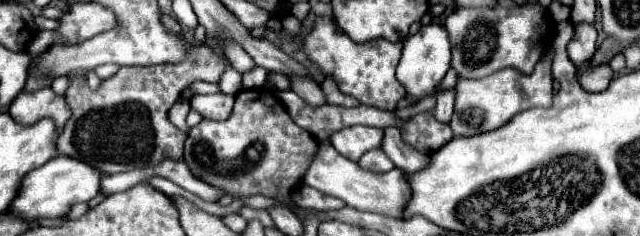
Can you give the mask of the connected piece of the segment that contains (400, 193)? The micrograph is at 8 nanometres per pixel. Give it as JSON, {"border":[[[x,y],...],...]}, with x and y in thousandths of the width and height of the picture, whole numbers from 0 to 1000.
{"border":[[[513,597],[497,606],[497,648],[491,648],[481,725],[472,750],[472,775],[497,801],[506,826],[528,835],[541,869],[566,894],[581,894],[581,903],[597,903],[606,919],[628,919],[628,886],[641,835],[638,775],[631,767],[631,733],[625,716],[613,716],[606,733],[575,733],[572,716],[563,716],[559,691],[544,682],[534,665]]]}

